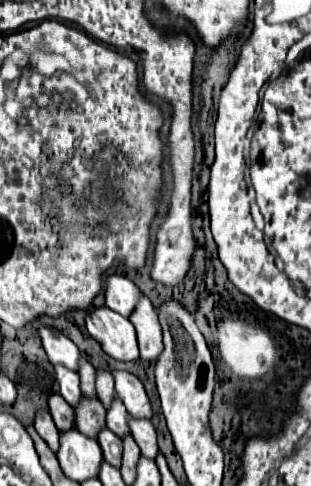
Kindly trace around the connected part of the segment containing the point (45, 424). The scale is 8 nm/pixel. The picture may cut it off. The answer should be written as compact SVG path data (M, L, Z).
M47 410L35 412L35 422L33 424L35 424L37 434L49 444L49 448L53 452L57 452L57 448L59 448L59 430L57 430L55 422L51 420L51 414Z

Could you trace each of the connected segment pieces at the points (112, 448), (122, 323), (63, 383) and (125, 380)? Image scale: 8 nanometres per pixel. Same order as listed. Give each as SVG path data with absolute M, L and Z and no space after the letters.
M103 428L97 434L97 442L103 450L103 458L109 464L113 464L115 468L119 468L119 464L121 464L121 438L115 432L111 432L109 428Z
M105 306L93 308L85 316L85 324L89 334L101 344L105 354L109 354L111 358L117 358L123 362L139 358L135 328L121 314Z
M57 364L55 366L55 380L59 384L59 392L61 396L71 404L71 406L77 406L79 402L79 396L81 396L81 388L79 388L79 374Z
M115 370L113 378L115 378L115 392L123 400L127 412L135 418L151 418L153 414L151 404L149 404L149 398L139 378L123 370Z

